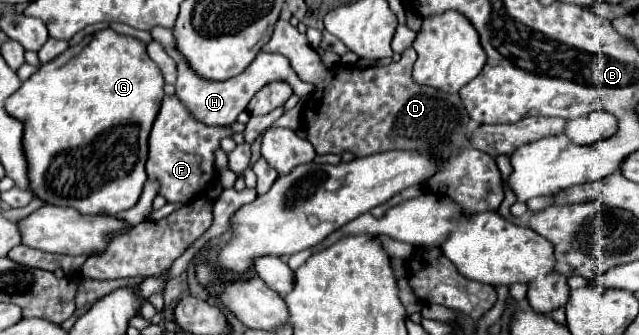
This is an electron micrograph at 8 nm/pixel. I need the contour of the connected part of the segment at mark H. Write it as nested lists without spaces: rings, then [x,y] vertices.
[[[156,26],[150,30],[152,34],[152,40],[162,44],[164,50],[168,52],[170,58],[174,58],[176,62],[176,68],[178,68],[178,88],[176,88],[176,94],[178,98],[186,104],[186,108],[194,114],[194,118],[198,118],[200,122],[208,124],[208,126],[230,126],[232,122],[236,122],[238,114],[246,110],[248,102],[252,100],[252,96],[264,88],[268,82],[274,82],[274,80],[282,80],[282,82],[288,82],[294,90],[296,96],[300,98],[308,98],[312,92],[314,92],[314,86],[302,82],[296,72],[290,68],[290,62],[288,58],[282,58],[282,54],[270,54],[270,52],[260,52],[252,66],[248,66],[242,74],[234,76],[234,78],[228,78],[228,80],[222,80],[222,82],[212,82],[208,78],[202,78],[198,76],[190,64],[186,62],[186,58],[176,50],[176,42],[174,42],[174,34],[170,28],[162,28],[162,26]]]

